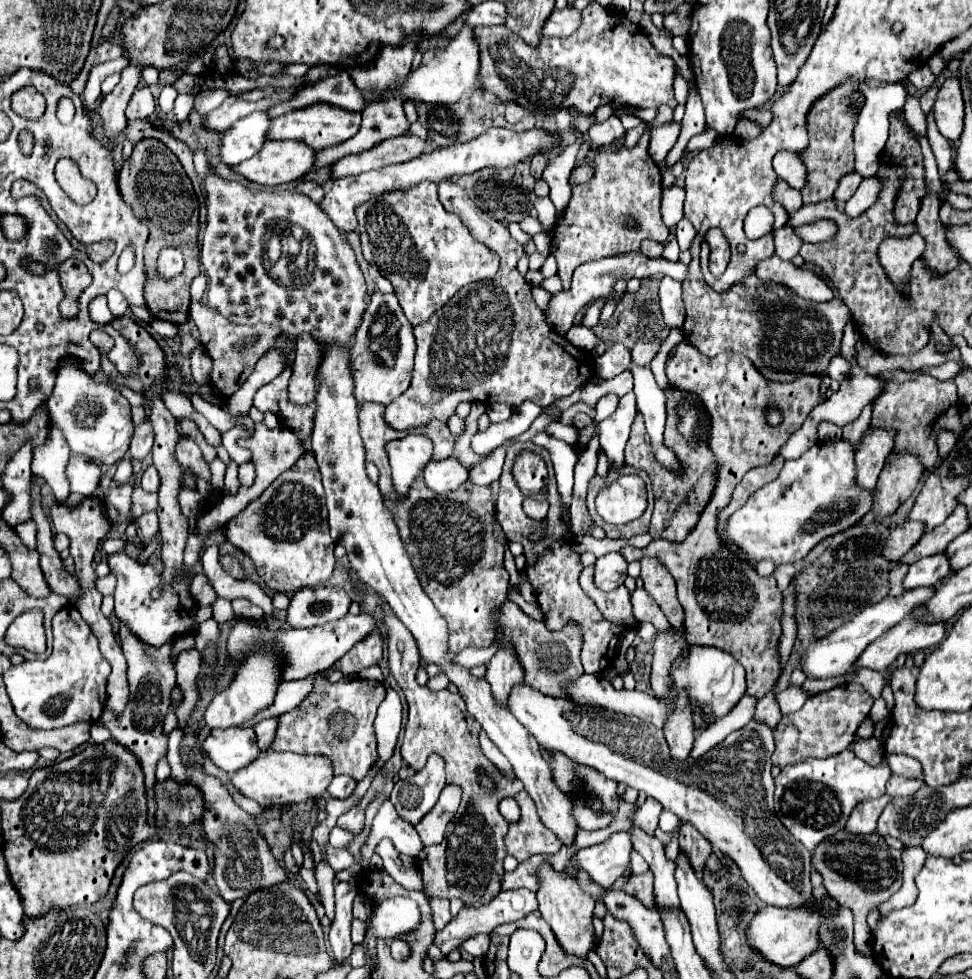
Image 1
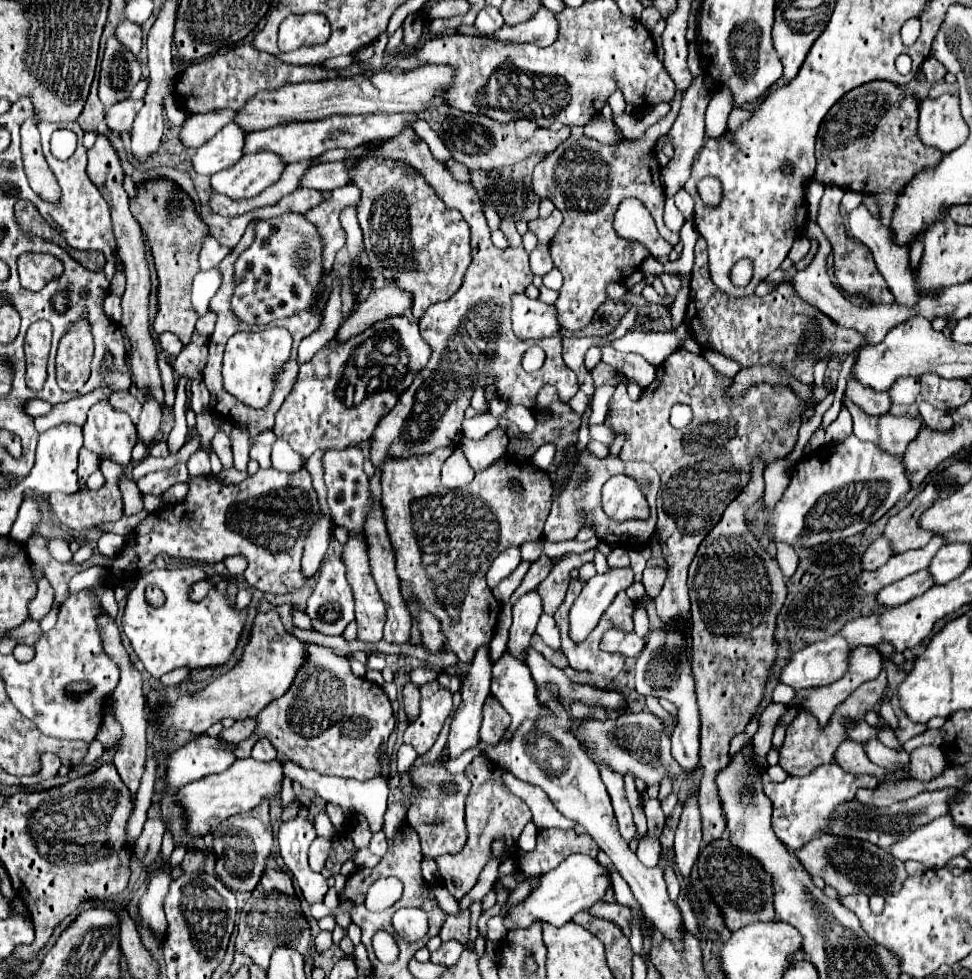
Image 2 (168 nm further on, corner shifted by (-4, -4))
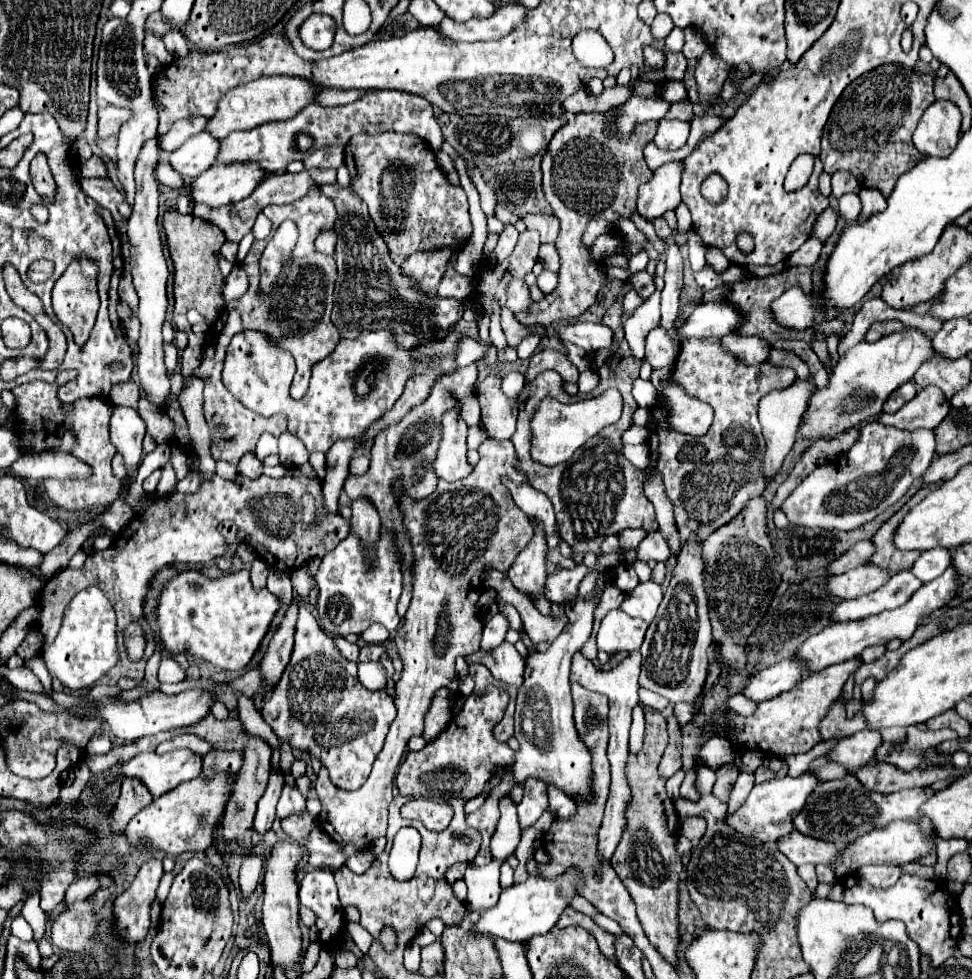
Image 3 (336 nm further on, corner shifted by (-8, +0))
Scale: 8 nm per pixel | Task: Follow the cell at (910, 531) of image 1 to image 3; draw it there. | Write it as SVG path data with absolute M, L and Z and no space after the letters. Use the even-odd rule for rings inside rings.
M870 540L858 542L858 544L854 544L850 550L846 550L840 558L836 558L834 562L830 562L828 568L826 568L826 572L828 572L830 576L844 574L844 572L850 570L850 568L862 566L862 564L866 562L868 554L872 554L872 542L870 542Z

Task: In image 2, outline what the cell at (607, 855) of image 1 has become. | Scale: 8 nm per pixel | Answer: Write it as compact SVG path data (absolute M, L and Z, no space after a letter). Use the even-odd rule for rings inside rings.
M572 854L564 862L560 862L554 870L540 876L538 888L532 890L532 894L526 898L526 902L520 902L514 910L506 914L506 928L516 926L530 926L534 920L546 920L552 926L562 926L564 922L572 920L574 914L580 910L588 910L592 904L600 902L610 886L610 870L602 866L596 858L586 854Z

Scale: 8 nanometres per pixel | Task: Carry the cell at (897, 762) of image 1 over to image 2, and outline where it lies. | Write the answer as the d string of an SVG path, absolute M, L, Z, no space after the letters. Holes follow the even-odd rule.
M868 740L864 744L866 754L870 758L870 762L882 766L882 768L892 768L892 766L908 766L910 764L910 756L904 750L892 750L888 746L884 746L880 740Z

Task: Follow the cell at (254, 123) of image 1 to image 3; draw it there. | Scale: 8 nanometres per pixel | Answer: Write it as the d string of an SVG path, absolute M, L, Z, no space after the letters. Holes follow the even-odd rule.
M194 134L188 138L178 150L170 156L170 166L182 174L184 180L196 178L196 174L208 170L212 162L216 160L216 148L220 146L218 140L214 140L210 134Z

